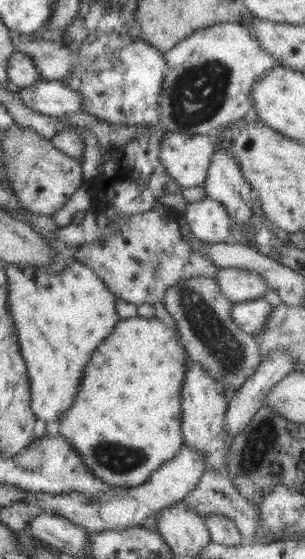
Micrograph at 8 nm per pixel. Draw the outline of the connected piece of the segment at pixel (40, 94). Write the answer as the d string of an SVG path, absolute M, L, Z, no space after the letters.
M45 79L34 83L17 92L17 96L29 108L45 116L55 117L82 112L84 104L81 94L62 81Z

